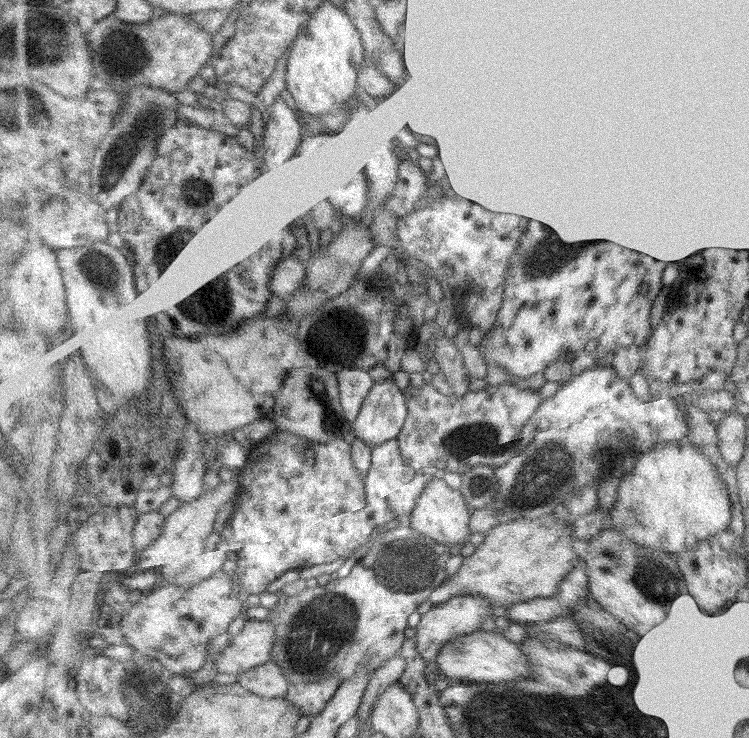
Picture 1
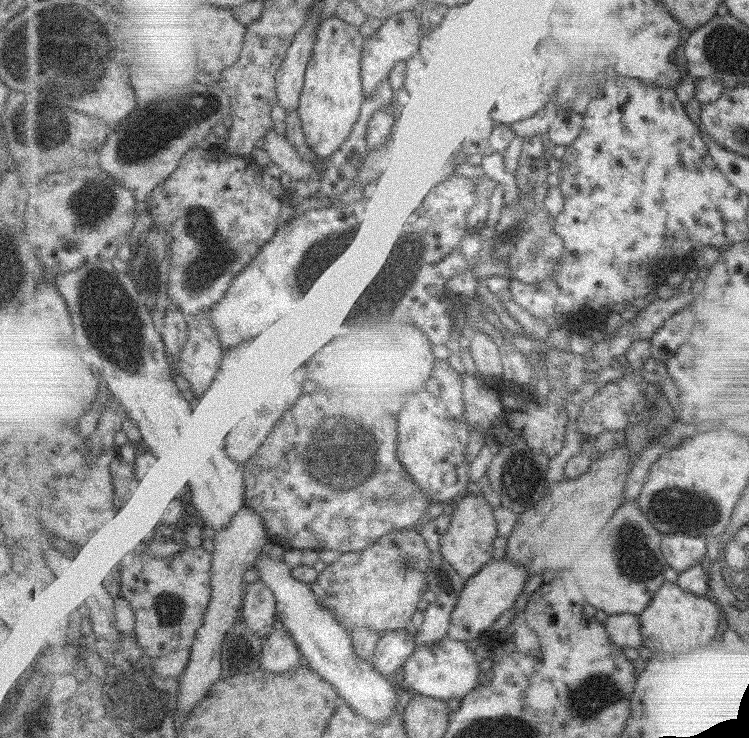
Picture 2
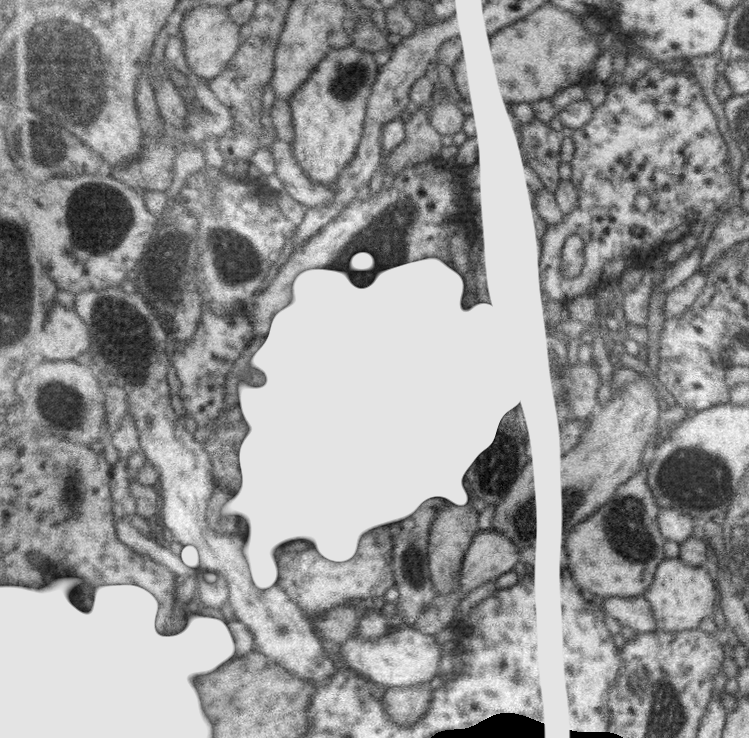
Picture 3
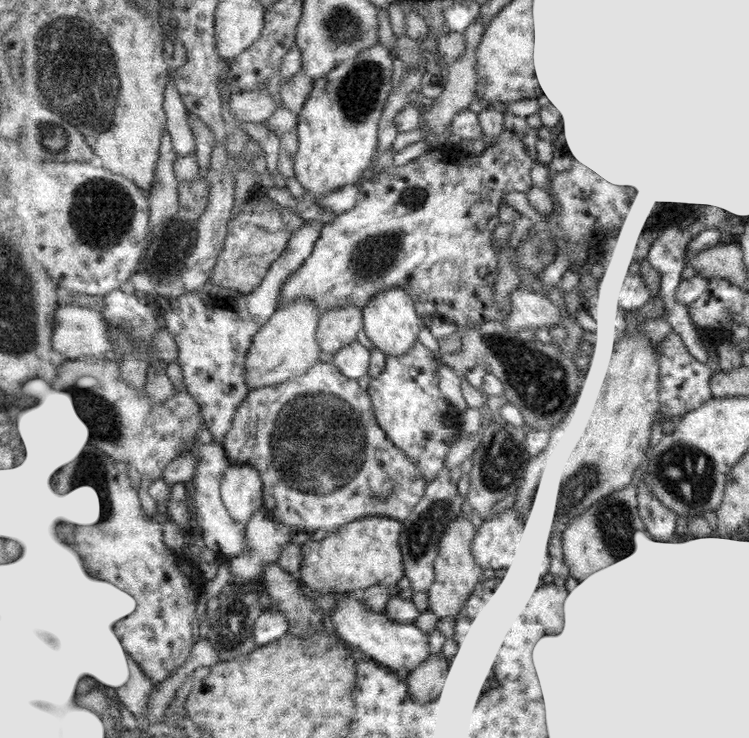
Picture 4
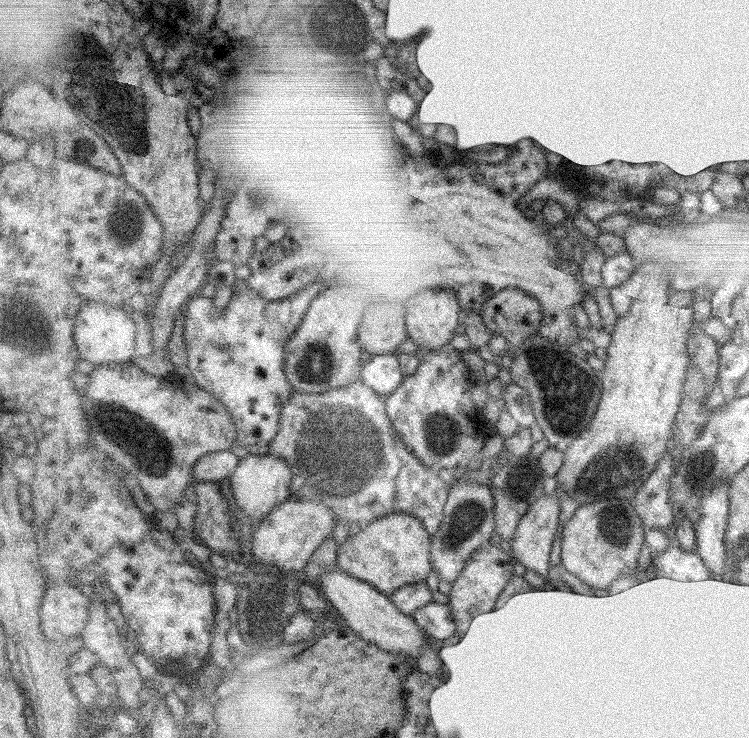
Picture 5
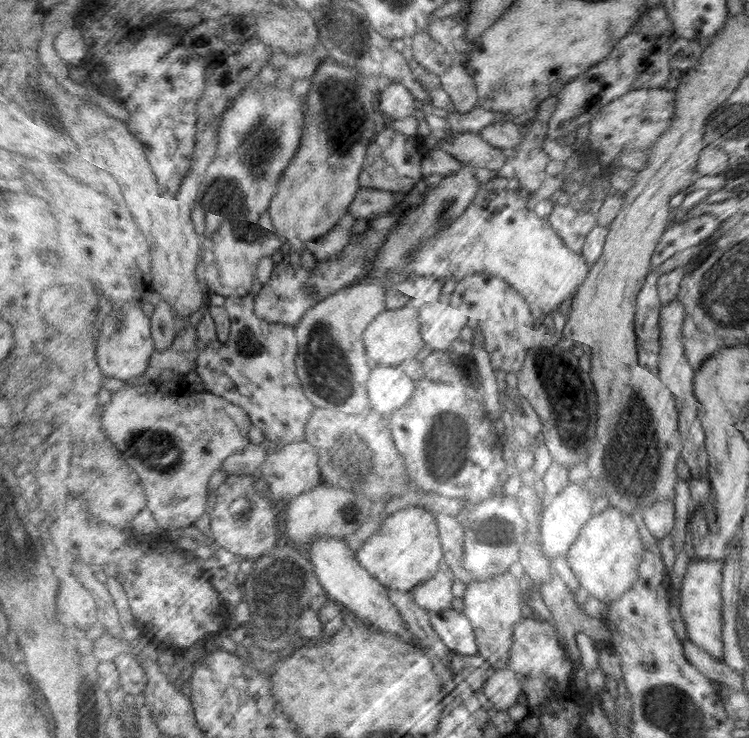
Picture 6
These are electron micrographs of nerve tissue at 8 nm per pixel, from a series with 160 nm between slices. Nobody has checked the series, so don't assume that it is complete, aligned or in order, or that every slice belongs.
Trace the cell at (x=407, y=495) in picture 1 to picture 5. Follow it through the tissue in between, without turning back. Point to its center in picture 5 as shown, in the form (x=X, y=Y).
(x=434, y=413)

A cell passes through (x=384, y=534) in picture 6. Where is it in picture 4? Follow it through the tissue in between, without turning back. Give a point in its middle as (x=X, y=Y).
(x=366, y=553)

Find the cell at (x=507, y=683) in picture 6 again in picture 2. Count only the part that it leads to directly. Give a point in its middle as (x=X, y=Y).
(x=426, y=719)

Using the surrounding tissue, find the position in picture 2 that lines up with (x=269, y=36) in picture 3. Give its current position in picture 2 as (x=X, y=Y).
(x=284, y=24)

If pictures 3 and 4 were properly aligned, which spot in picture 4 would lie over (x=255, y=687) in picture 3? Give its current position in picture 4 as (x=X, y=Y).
(x=280, y=679)

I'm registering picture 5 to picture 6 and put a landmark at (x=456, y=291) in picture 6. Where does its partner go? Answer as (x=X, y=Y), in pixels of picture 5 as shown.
(x=485, y=296)

